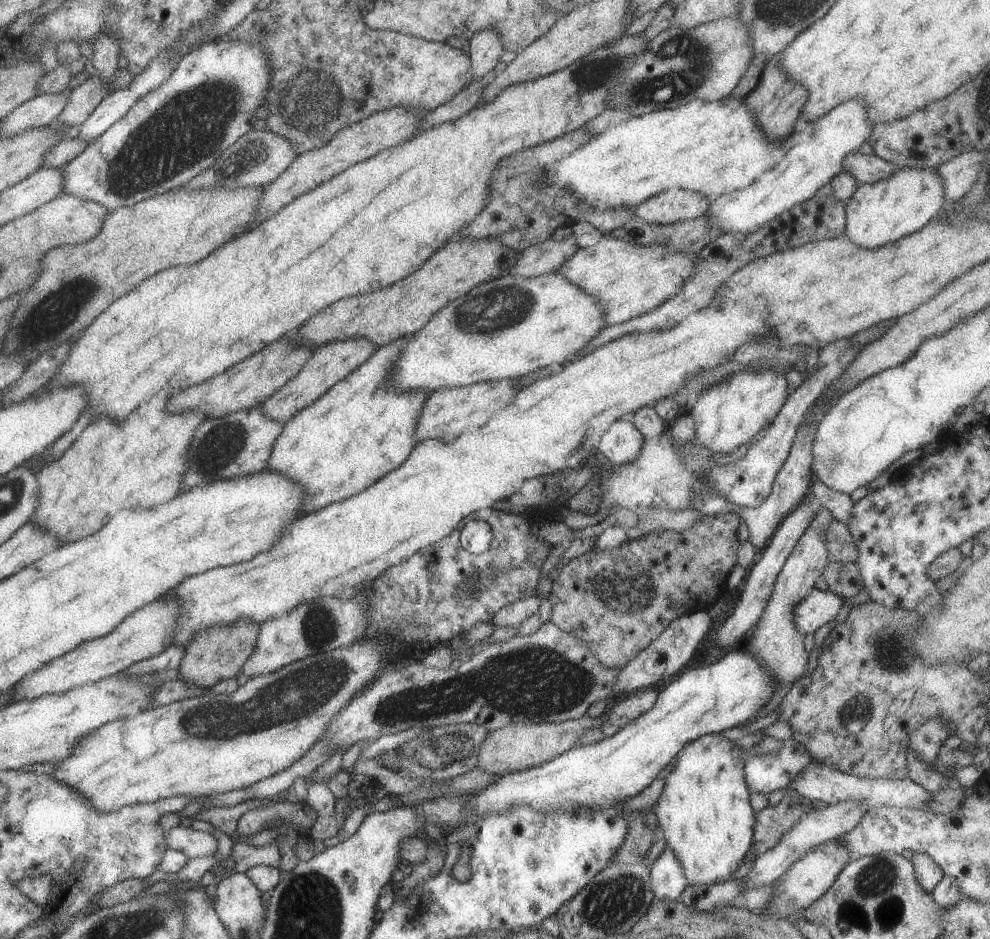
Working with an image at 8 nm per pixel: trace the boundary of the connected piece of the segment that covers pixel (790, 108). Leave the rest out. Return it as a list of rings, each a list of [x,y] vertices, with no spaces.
[[[780,54],[766,59],[757,84],[746,94],[746,105],[756,114],[756,119],[768,139],[783,139],[790,136],[799,125],[800,109],[808,97],[808,90],[792,79],[779,64]]]

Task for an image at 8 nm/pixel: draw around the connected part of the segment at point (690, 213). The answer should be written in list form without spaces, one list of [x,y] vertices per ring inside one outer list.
[[[670,188],[639,203],[634,213],[645,222],[670,225],[705,215],[710,201],[700,192]]]

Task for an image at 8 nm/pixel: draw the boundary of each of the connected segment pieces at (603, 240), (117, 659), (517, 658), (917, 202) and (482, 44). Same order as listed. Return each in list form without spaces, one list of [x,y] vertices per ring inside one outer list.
[[[603,234],[593,246],[579,247],[557,271],[600,304],[607,325],[616,325],[648,313],[675,296],[692,275],[694,262],[688,254],[672,251],[665,245],[636,245]]]
[[[171,592],[134,610],[105,636],[83,641],[74,649],[45,663],[41,668],[30,674],[25,674],[11,688],[10,702],[34,699],[48,694],[61,694],[109,675],[121,673],[138,660],[161,654],[163,650],[172,644],[176,618],[179,612],[178,602]]]
[[[550,620],[529,636],[513,635],[501,643],[487,641],[478,650],[470,652],[448,669],[423,668],[415,660],[407,666],[395,665],[393,670],[380,674],[348,705],[341,709],[326,726],[324,737],[331,738],[333,751],[359,740],[373,740],[383,734],[397,734],[407,728],[430,724],[433,727],[454,724],[476,724],[488,731],[505,728],[508,724],[530,725],[560,723],[578,719],[586,714],[590,704],[613,696],[612,682],[619,669],[602,665],[577,637],[559,630]]]
[[[931,167],[897,169],[886,179],[860,184],[846,204],[844,234],[851,243],[872,249],[882,247],[923,228],[945,206],[944,184]]]
[[[487,27],[474,32],[465,49],[470,58],[470,74],[473,80],[485,76],[497,64],[504,48],[498,32],[493,27]]]

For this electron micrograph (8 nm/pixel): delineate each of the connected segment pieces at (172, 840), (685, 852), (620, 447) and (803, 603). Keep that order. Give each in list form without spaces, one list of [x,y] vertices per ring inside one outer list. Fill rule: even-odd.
[[[171,827],[164,832],[164,841],[167,848],[182,852],[188,859],[216,855],[217,841],[212,834],[191,827]]]
[[[709,733],[688,742],[679,752],[675,755],[674,766],[672,771],[664,778],[664,784],[661,793],[656,800],[654,806],[654,815],[656,816],[656,822],[663,834],[666,846],[669,847],[675,858],[679,861],[681,867],[683,867],[685,878],[689,885],[700,885],[700,884],[711,884],[721,882],[724,879],[727,880],[730,874],[732,874],[740,864],[742,864],[748,855],[750,855],[750,844],[753,838],[753,825],[754,825],[754,813],[751,811],[751,806],[749,805],[749,793],[750,790],[746,785],[743,767],[746,763],[747,758],[749,758],[750,752],[752,750],[747,750],[747,752],[742,751],[741,747],[734,745],[733,741],[729,741],[721,736],[720,733]]]
[[[621,418],[614,421],[604,429],[604,433],[600,436],[597,442],[597,455],[607,458],[612,465],[627,464],[631,462],[637,455],[644,441],[644,437],[633,426],[629,419]]]
[[[813,588],[792,610],[795,628],[804,636],[835,618],[844,599],[833,592]]]

